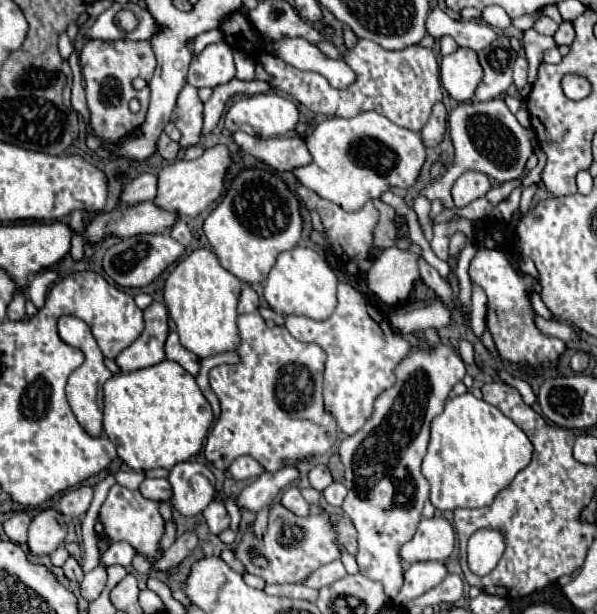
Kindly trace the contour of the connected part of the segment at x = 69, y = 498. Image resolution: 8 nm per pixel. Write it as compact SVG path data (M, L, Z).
M78 486L78 488L72 488L68 490L60 502L58 502L58 510L64 514L64 516L80 516L88 510L92 502L92 488L90 486Z

